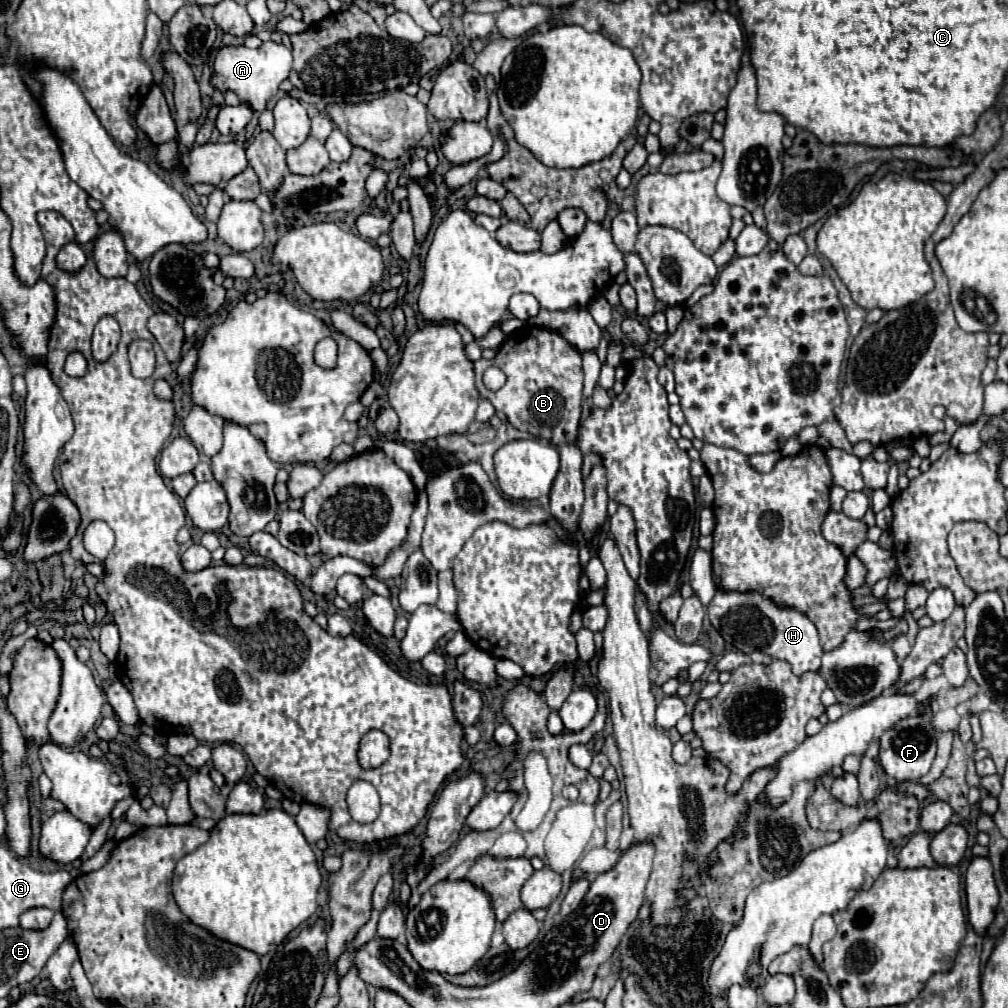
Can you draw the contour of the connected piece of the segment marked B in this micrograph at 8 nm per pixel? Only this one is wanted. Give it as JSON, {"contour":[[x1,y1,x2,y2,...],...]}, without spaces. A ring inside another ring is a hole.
{"contour":[[525,323,525,327,507,335,507,339,503,341,493,359,481,357,475,361,475,375,481,397,489,399,497,411,505,413,507,421,515,429,547,439,559,451,561,467,549,493,551,499,549,511,553,517,557,517,557,521,561,521,565,531,573,533,579,525,579,515,583,507,583,479,581,479,583,453,577,447,579,417,583,407,581,353,557,331],[491,365,497,365,507,375,507,383,499,391,489,391,481,379,485,369]]}

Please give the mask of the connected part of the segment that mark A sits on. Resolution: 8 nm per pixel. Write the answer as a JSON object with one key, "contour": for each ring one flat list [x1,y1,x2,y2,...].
{"contour":[[267,41,259,49,249,49,245,45,221,47,213,63,211,85,221,93,233,91,251,111,263,111,267,109,267,103,273,99,273,95,277,95,279,83,289,77,289,71,291,71,291,51,283,43]]}

